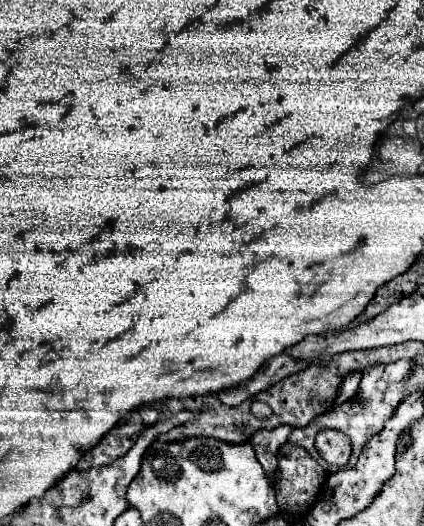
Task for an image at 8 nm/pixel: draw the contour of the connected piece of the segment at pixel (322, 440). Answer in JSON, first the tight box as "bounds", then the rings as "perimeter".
{"bounds":[316,430,352,468],"perimeter":[[[320,430],[316,434],[316,450],[328,464],[336,464],[344,468],[352,454],[352,444],[346,434],[336,430]]]}

